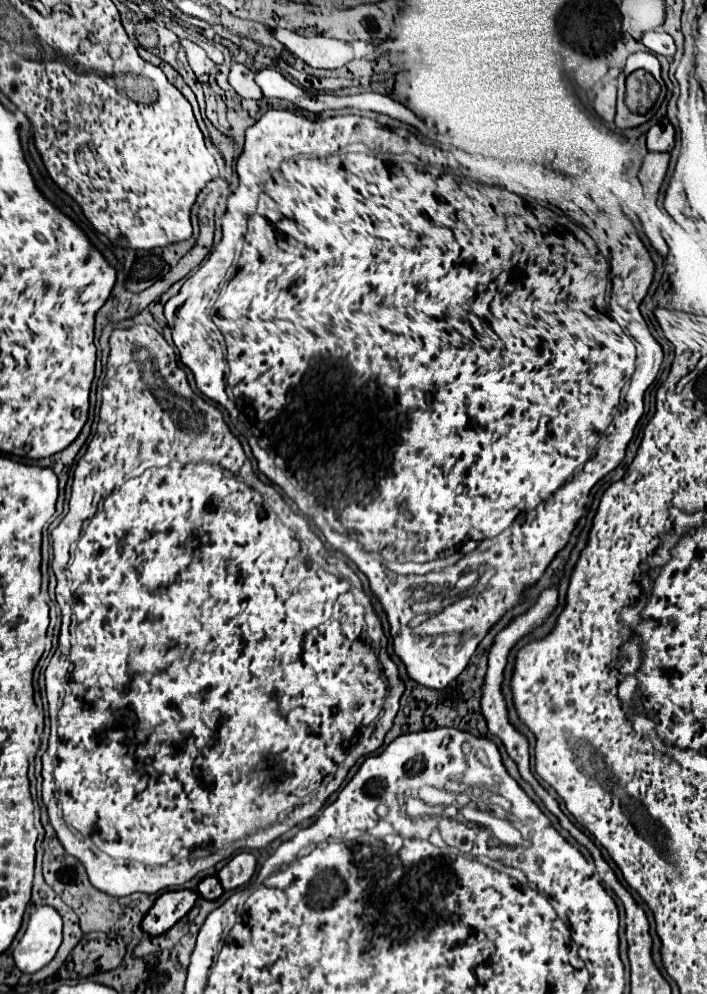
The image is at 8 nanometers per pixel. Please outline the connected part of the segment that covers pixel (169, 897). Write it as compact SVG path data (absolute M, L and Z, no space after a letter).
M168 891L156 899L152 909L142 921L142 929L148 935L162 935L162 931L168 931L176 921L180 921L198 899L196 891Z

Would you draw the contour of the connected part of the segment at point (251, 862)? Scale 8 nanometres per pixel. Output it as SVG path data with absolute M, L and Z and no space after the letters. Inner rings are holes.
M238 853L232 861L228 861L220 873L218 879L224 889L238 889L246 885L256 871L256 857L252 853Z

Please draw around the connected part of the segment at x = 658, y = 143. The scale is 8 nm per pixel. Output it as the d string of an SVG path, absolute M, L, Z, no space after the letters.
M662 119L648 131L648 151L672 151L674 147L674 127L668 119Z

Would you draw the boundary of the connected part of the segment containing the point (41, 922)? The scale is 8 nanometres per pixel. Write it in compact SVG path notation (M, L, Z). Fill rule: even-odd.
M42 903L30 915L28 927L12 951L14 963L24 973L36 973L48 965L62 943L62 917L58 911Z

